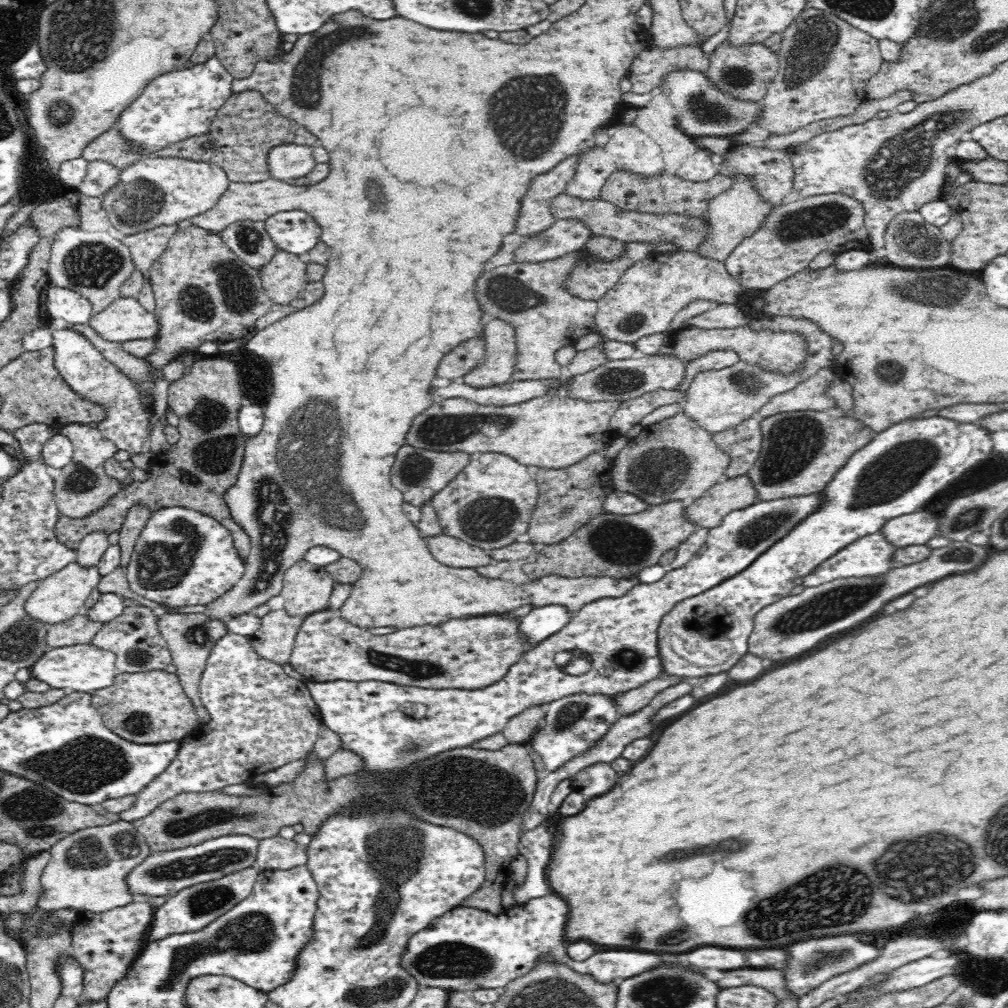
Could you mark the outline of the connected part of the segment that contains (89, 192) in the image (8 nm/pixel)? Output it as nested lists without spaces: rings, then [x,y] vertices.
[[[102,160],[88,163],[84,180],[76,188],[88,197],[102,198],[119,183],[121,170]]]

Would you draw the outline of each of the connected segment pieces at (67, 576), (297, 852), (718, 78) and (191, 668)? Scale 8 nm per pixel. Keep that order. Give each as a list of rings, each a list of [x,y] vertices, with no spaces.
[[[76,562],[70,563],[62,570],[39,581],[36,590],[33,590],[26,600],[24,609],[32,620],[40,621],[47,626],[60,624],[83,612],[89,594],[97,588],[100,579],[97,567],[82,567]]]
[[[274,834],[272,838],[262,839],[254,863],[260,870],[290,870],[295,866],[306,865],[308,862],[307,847],[298,844],[294,840],[288,840]]]
[[[722,43],[711,52],[709,63],[707,77],[718,88],[726,90],[728,94],[734,94],[736,98],[752,101],[761,101],[765,97],[768,85],[780,68],[777,53],[762,43],[741,47],[730,47],[728,43]]]
[[[156,611],[156,625],[160,629],[160,634],[164,637],[172,662],[176,666],[175,672],[180,678],[185,694],[192,701],[199,717],[199,723],[208,723],[210,714],[202,705],[200,699],[201,674],[208,660],[210,650],[227,633],[226,625],[222,621],[210,620],[205,613],[172,613],[168,611]]]

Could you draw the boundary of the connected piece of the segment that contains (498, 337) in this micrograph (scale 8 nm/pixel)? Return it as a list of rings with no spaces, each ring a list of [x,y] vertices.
[[[488,318],[488,322],[483,326],[485,328],[485,349],[486,360],[484,364],[473,368],[466,376],[463,376],[463,382],[472,385],[472,387],[489,387],[501,385],[510,382],[511,374],[515,368],[517,346],[516,330],[511,322],[506,322],[501,318]]]

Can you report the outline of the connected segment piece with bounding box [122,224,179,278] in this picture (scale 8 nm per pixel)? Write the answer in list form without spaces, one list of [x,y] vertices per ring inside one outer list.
[[[176,224],[163,225],[124,237],[122,243],[129,249],[136,269],[142,272],[145,278],[149,276],[152,264],[165,251],[178,230],[179,226]]]

